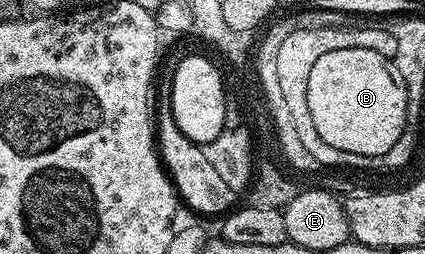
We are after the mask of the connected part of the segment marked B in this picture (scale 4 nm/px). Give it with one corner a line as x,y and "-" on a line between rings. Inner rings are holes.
371,49
329,51
320,56
308,78
308,108
324,143
358,156
380,156
400,139
406,121
406,84
393,60

